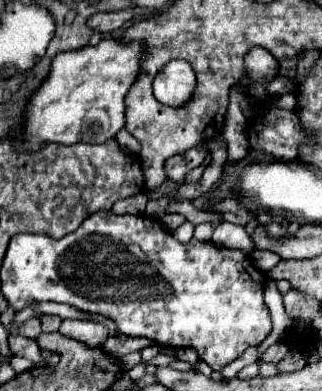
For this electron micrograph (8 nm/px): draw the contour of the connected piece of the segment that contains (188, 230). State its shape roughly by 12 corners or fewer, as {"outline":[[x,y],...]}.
{"outline":[[189,224],[181,226],[173,232],[179,242],[187,244],[193,238],[193,228]]}

